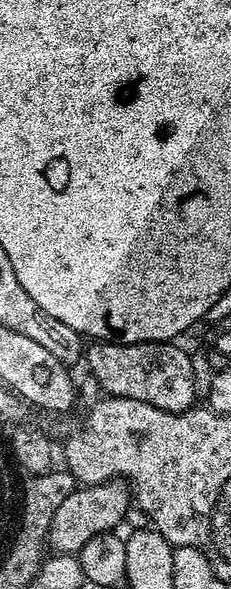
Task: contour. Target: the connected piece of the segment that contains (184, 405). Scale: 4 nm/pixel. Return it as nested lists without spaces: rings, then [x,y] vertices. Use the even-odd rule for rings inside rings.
[[[101,342],[89,345],[86,362],[92,365],[92,374],[105,395],[113,398],[142,400],[162,408],[166,412],[181,414],[197,405],[198,389],[194,370],[191,368],[192,355],[188,350],[170,342],[139,342],[124,346],[120,342]]]

